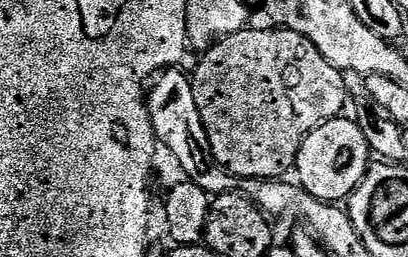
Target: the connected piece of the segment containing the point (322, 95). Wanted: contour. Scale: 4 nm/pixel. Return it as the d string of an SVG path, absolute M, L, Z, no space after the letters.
M301 36L253 37L237 45L199 83L199 100L205 126L212 138L210 151L222 169L237 177L281 179L297 164L300 148L327 123L343 120L349 109L349 78L335 67L312 42Z

